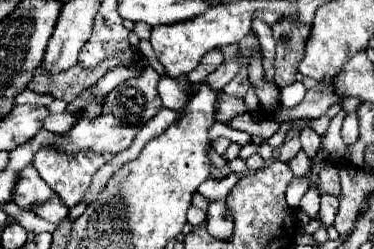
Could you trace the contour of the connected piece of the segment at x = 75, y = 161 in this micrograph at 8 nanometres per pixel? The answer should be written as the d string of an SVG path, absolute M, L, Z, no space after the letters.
M43 146L33 156L31 164L39 172L39 176L47 182L47 186L51 186L51 189L57 193L66 206L72 208L83 198L87 188L91 184L93 174L105 164L105 158L103 158L103 154L93 152L93 150L79 150L79 152L75 152L75 154L69 156L67 152L63 152L59 148Z

